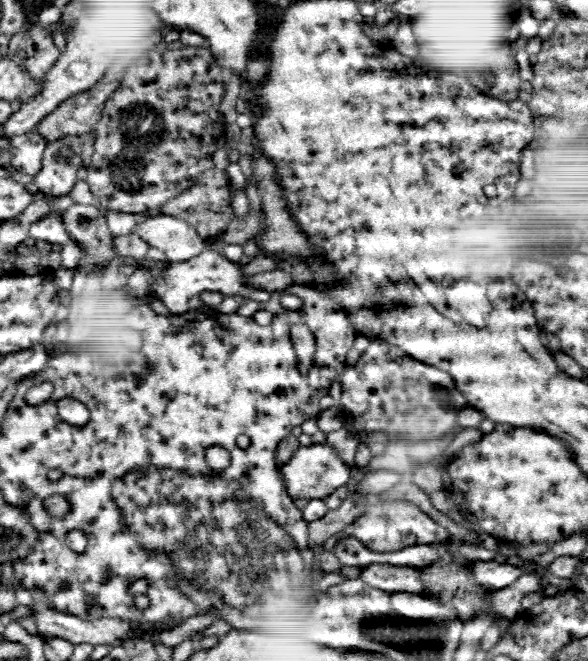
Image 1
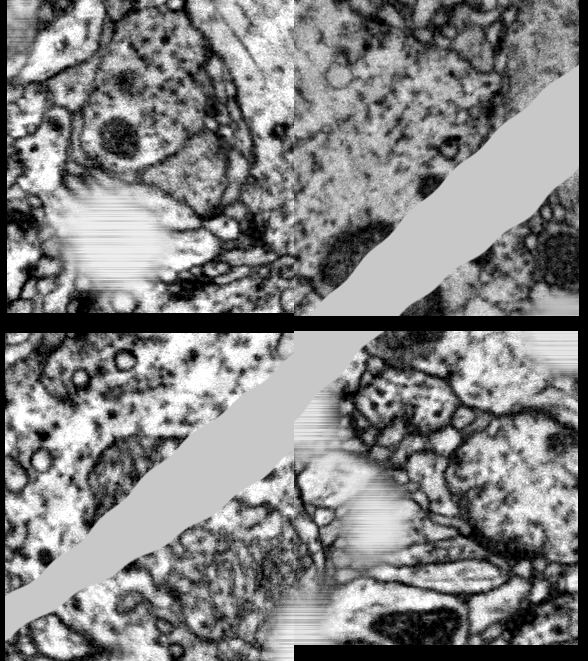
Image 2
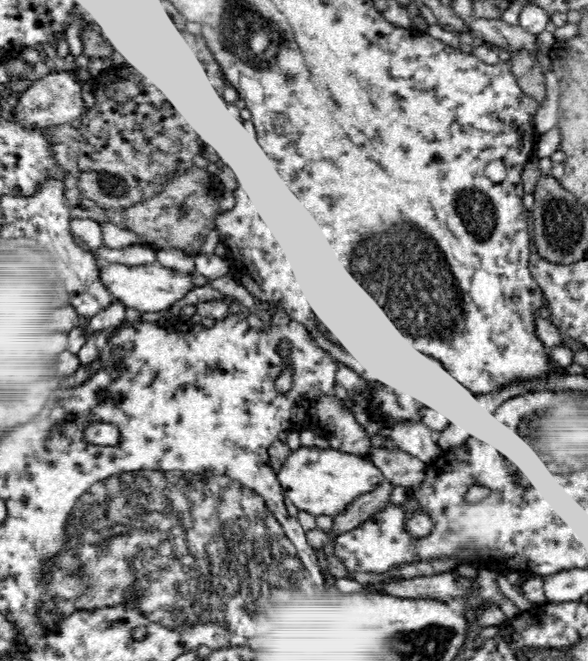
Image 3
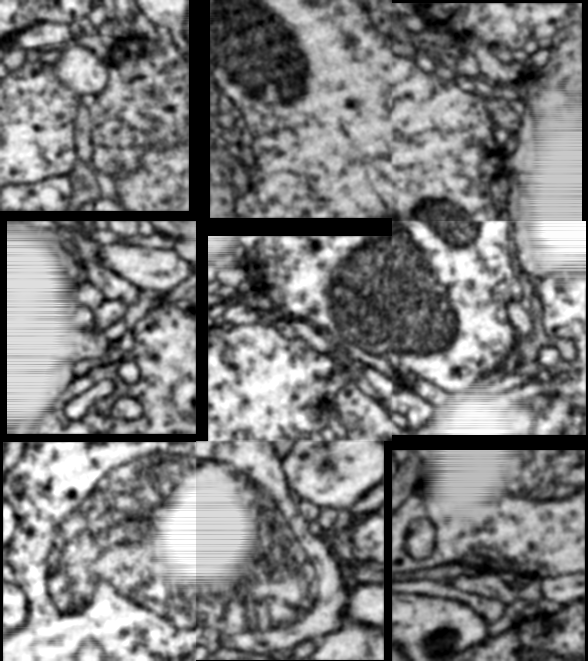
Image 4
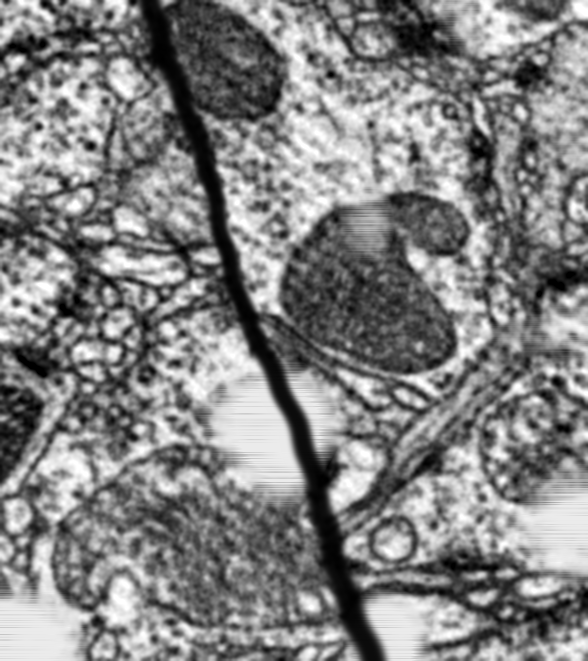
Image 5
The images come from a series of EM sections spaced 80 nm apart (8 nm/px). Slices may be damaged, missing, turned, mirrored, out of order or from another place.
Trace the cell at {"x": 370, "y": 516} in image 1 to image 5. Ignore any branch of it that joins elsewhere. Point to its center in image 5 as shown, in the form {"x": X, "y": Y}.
{"x": 525, "y": 484}

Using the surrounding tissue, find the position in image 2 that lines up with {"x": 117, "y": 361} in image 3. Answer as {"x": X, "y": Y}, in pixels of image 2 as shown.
{"x": 124, "y": 307}

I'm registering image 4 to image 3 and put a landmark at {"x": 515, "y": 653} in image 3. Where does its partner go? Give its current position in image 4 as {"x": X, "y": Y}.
{"x": 521, "y": 654}

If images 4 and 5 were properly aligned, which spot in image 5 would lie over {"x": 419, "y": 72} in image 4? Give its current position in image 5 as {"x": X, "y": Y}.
{"x": 410, "y": 74}

